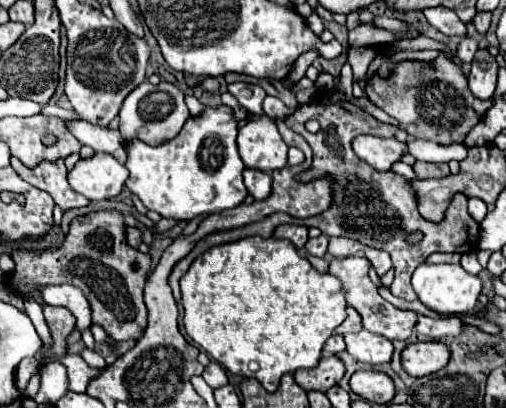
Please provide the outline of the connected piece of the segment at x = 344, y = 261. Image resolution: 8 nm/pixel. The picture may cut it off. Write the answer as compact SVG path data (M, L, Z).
M333 258L329 272L341 280L343 292L345 292L345 302L361 314L365 330L375 332L379 336L385 336L391 342L393 340L407 340L413 334L413 328L415 328L419 316L409 310L399 310L393 304L389 304L385 298L379 296L377 286L369 278L369 262L365 258Z

